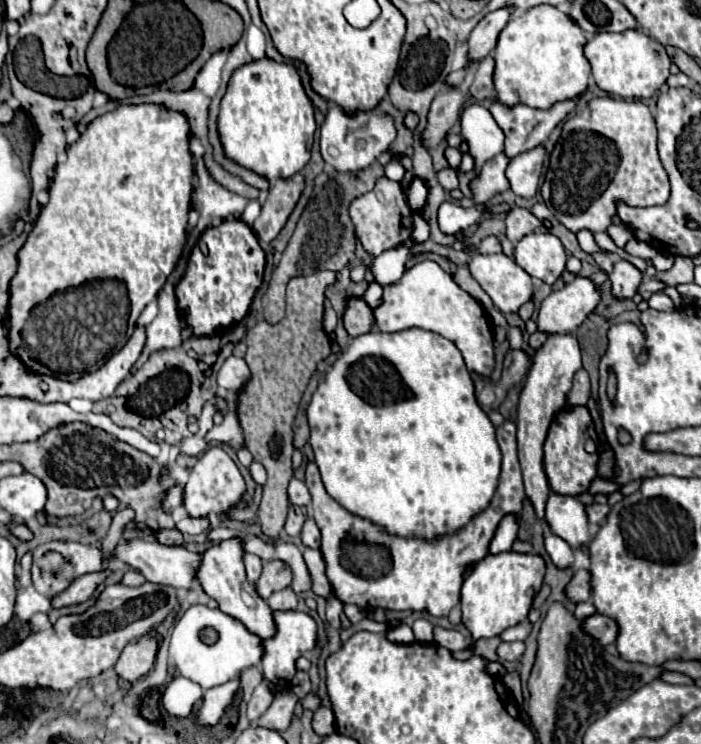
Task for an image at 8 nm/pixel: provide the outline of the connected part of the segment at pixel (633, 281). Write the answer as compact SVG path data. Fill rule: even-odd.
M616 261L614 271L610 273L612 295L620 301L632 299L638 293L638 285L642 281L642 273L628 261Z

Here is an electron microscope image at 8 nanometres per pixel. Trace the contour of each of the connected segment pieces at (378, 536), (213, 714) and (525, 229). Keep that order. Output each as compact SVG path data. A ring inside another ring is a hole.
M504 421L498 429L496 429L496 437L498 437L498 445L502 451L502 473L500 473L500 483L498 483L498 491L494 495L494 499L490 501L488 509L482 511L478 517L474 517L474 521L470 521L470 525L466 525L466 529L460 529L454 537L442 537L442 541L414 541L414 539L402 539L402 537L390 537L388 533L382 533L382 529L378 529L376 525L370 525L370 521L362 521L360 517L354 517L352 513L346 513L346 509L342 509L324 489L318 467L314 463L308 463L306 469L306 485L310 489L312 495L312 511L314 511L314 521L318 523L320 531L322 531L322 557L326 561L326 575L332 583L334 595L342 601L342 603L354 603L364 611L370 609L392 609L392 611L428 611L434 617L446 617L448 611L460 601L460 587L462 587L462 573L466 569L468 563L478 563L480 559L484 559L488 555L488 545L500 525L500 521L506 515L514 515L518 521L522 519L522 507L524 507L524 483L522 483L522 473L520 473L520 465L518 465L518 449L516 449L516 425L512 421ZM354 535L362 535L364 537L374 537L376 543L358 543L358 545L350 545Z
M234 679L226 685L214 687L214 689L206 689L204 691L204 705L198 711L198 719L196 719L198 727L214 727L220 721L224 709L230 705L236 689L238 689L238 679Z
M512 207L506 215L506 237L510 241L520 241L522 237L534 233L534 229L538 229L542 225L542 221L524 207Z

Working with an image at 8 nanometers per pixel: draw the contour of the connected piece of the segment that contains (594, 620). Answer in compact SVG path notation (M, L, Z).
M594 613L592 617L586 619L586 631L588 631L592 637L598 637L598 641L600 641L602 645L610 645L610 643L614 643L616 637L618 637L618 623L616 623L612 617Z

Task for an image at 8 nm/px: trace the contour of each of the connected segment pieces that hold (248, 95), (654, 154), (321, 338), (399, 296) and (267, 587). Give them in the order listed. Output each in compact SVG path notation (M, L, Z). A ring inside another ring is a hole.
M264 57L236 69L220 105L218 131L224 153L266 179L286 179L302 171L310 161L316 119L296 65Z
M592 99L564 123L562 137L550 153L542 197L552 215L572 233L580 229L606 231L618 203L628 207L664 205L670 197L670 181L658 157L656 124L650 109L640 101Z
M322 271L308 277L294 277L286 289L286 315L280 323L268 325L264 321L256 323L246 333L246 363L252 371L250 381L240 391L238 417L244 429L246 447L250 449L254 461L262 463L268 471L268 481L264 485L262 503L258 509L258 519L262 533L274 541L280 541L284 531L286 513L290 507L288 483L292 479L292 425L310 377L316 373L318 363L330 355L330 339L322 329L326 287L336 283L336 273Z
M424 261L414 265L402 275L396 285L384 289L384 303L374 309L376 329L384 333L396 333L410 327L434 331L450 339L462 353L466 367L480 375L490 375L494 367L494 347L492 347L492 325L486 311L476 303L466 291L462 291L454 279L444 273L434 261Z
M274 559L274 561L264 563L264 571L256 583L256 589L260 597L268 599L270 593L286 589L290 585L292 585L292 569L284 561Z

